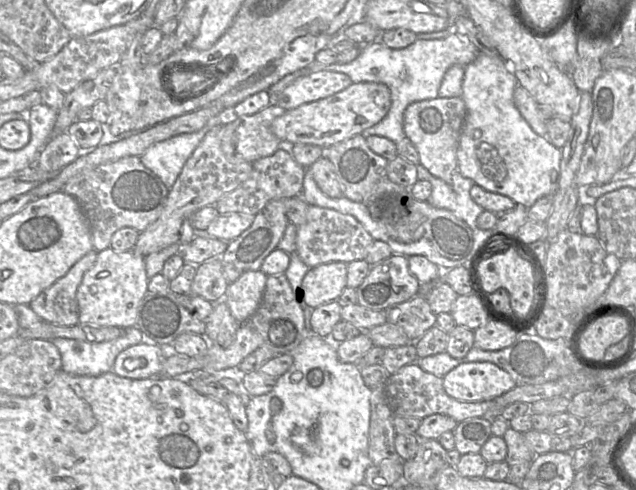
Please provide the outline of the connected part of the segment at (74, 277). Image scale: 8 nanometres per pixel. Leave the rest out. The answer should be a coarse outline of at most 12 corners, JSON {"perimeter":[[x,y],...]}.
{"perimeter":[[88,252],[29,305],[41,320],[79,323],[77,289],[97,253]]}

